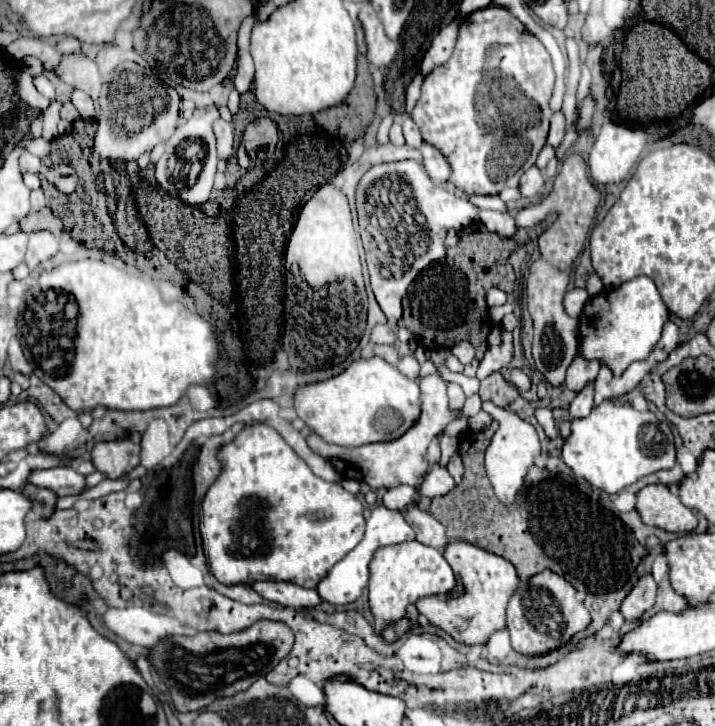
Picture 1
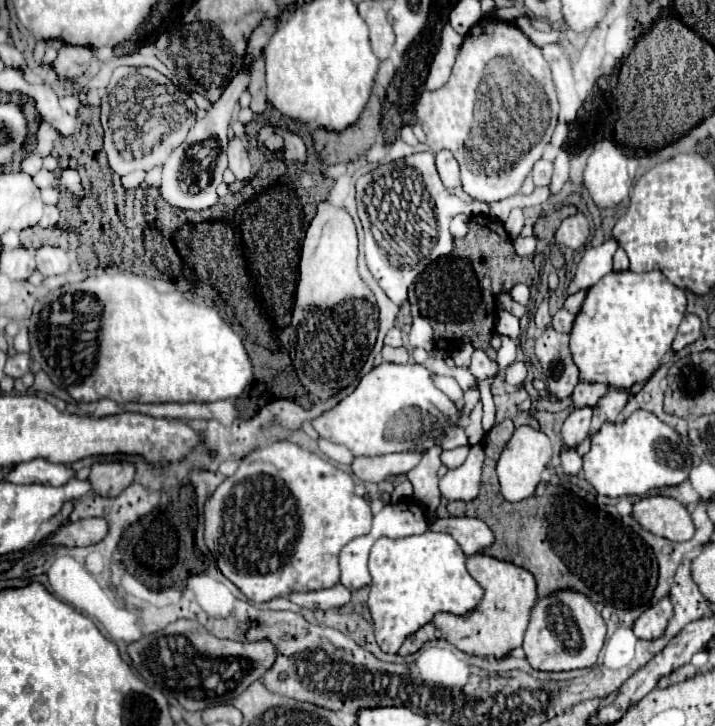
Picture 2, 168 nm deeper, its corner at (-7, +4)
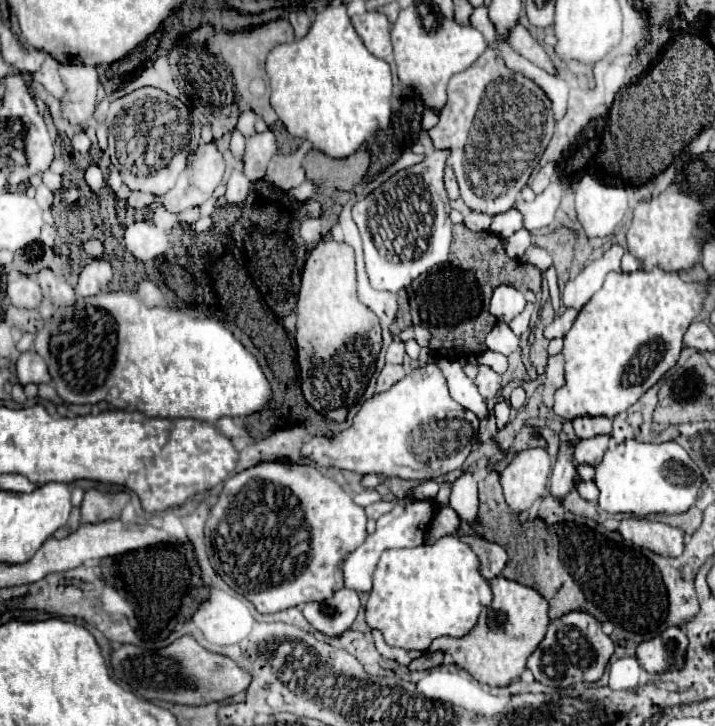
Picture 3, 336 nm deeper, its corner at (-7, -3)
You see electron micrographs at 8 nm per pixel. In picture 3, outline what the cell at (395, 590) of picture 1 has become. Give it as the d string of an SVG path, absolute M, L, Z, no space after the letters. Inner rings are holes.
M447 535L433 545L391 549L381 555L365 619L371 629L383 633L387 645L427 651L437 637L467 635L491 599L491 587L479 573L479 557L457 535Z

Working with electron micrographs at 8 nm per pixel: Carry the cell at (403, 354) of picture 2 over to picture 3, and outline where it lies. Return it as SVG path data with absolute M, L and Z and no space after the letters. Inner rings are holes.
M387 363L387 365L383 367L383 371L379 373L379 379L377 379L377 393L387 391L391 385L395 385L397 381L401 381L403 377L405 377L403 365L391 365L391 363Z

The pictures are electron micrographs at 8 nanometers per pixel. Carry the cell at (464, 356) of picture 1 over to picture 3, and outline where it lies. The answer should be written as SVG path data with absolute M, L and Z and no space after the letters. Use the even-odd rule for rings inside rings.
M481 367L477 377L475 377L475 383L479 387L479 393L485 397L485 399L495 399L499 389L501 389L501 377L489 369L489 367Z

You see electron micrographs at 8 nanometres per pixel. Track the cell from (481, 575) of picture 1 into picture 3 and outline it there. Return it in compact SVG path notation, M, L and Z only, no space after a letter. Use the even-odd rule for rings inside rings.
M505 577L491 579L491 589L491 611L495 611L495 615L479 615L479 623L465 637L435 639L427 653L445 651L453 657L457 667L467 671L479 683L487 683L491 687L507 687L521 677L529 655L543 641L549 625L549 605L535 589L523 587L521 583L511 583Z

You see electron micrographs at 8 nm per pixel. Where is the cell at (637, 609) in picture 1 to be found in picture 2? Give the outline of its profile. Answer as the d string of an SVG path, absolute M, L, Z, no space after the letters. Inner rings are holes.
M669 596L661 598L657 604L649 606L633 624L633 632L637 638L645 638L645 640L651 640L651 638L657 638L663 634L665 626L667 626L667 620L671 618L671 612L673 612L673 606L669 602Z

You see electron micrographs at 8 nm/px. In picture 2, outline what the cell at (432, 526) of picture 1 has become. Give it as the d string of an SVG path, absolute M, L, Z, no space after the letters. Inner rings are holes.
M437 518L429 530L451 534L467 556L483 552L493 542L493 532L479 518Z

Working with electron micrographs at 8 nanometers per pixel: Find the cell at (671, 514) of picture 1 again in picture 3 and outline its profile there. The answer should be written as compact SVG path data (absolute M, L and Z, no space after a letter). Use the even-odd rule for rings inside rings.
M639 517L621 519L617 531L625 543L648 549L663 557L679 557L683 553L683 531Z

